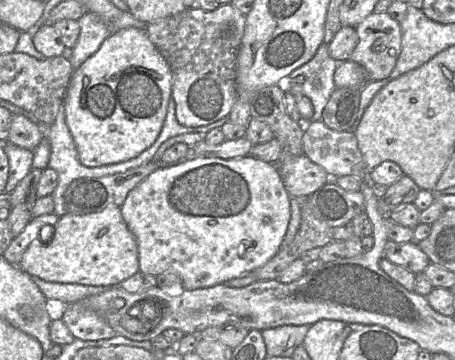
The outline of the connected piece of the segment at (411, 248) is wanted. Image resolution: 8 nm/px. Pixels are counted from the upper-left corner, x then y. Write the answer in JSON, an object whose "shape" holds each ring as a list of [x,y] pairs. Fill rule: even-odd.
{"shape":[[[388,240],[383,251],[383,257],[394,264],[408,269],[415,275],[423,273],[430,264],[428,256],[414,241],[395,243]]]}

